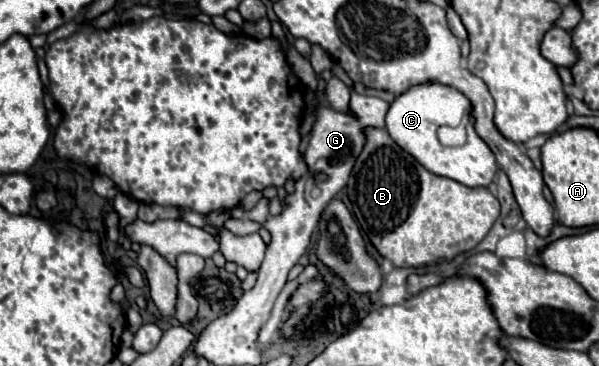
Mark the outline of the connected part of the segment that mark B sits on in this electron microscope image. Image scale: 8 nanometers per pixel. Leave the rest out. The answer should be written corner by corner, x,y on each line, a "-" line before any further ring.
365,128
365,146
351,170
347,196
359,228
369,236
379,254
393,262
393,266
427,266
475,248
491,230
501,208
499,200
489,192
489,188
469,188
423,168
411,154
401,150
391,140
385,128

